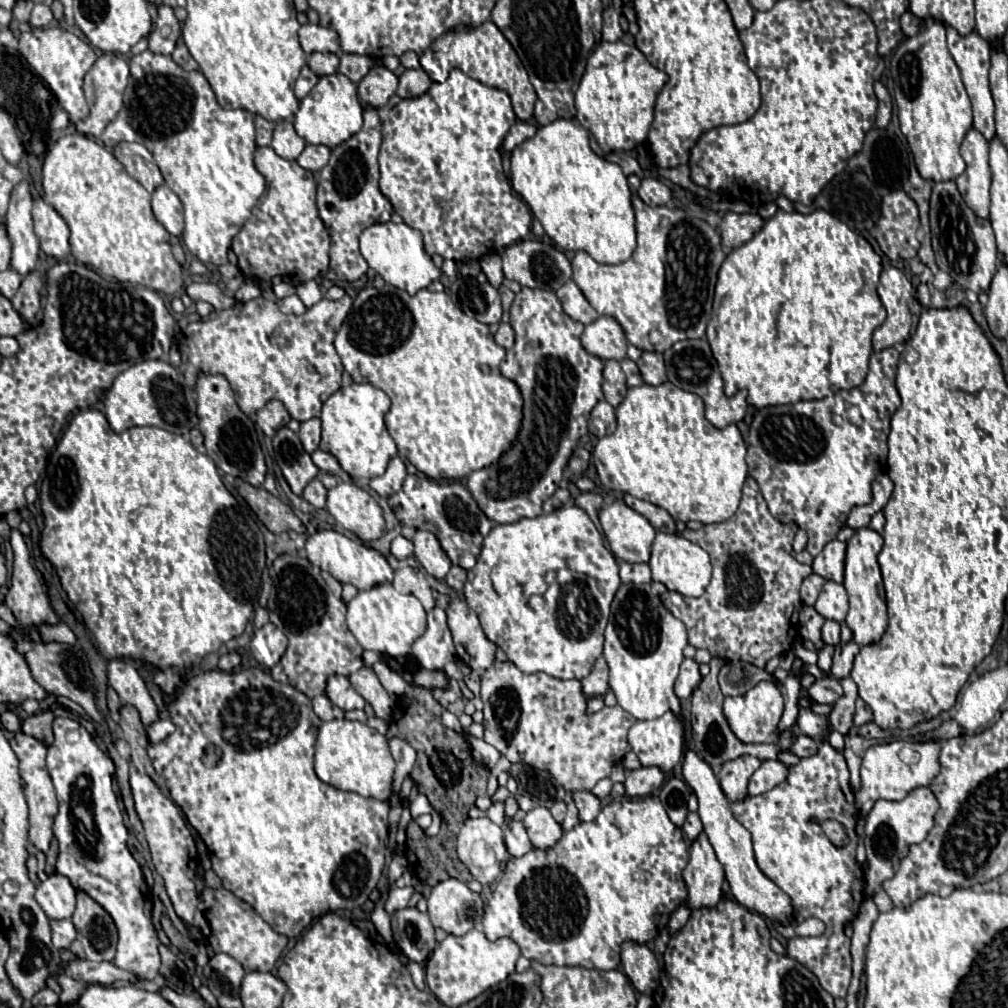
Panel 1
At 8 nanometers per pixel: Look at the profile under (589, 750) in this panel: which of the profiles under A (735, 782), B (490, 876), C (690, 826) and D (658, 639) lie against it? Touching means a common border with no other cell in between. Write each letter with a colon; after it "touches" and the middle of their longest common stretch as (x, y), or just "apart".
A: apart
B: apart
C: apart
D: touches (627, 712)

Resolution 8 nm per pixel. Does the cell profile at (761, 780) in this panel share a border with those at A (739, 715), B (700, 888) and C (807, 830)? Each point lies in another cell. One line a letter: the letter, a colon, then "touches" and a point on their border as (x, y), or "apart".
A: apart
B: apart
C: touches (773, 787)

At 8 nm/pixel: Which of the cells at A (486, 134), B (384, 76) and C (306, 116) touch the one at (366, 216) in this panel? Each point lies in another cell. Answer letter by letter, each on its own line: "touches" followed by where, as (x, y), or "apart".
A: touches (378, 169)
B: touches (373, 108)
C: touches (354, 134)

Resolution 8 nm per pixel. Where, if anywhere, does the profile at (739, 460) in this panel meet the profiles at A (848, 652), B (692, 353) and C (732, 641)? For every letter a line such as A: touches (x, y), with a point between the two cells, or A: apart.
A: apart
B: touches (703, 404)
C: touches (737, 507)

